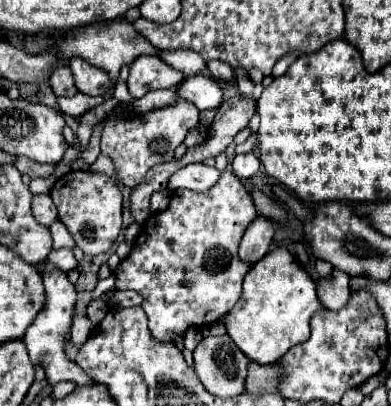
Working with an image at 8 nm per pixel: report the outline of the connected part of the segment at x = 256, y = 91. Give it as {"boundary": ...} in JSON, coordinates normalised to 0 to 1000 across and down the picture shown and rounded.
{"boundary":[[[598,172],[598,182],[604,182],[604,192],[609,192],[609,222],[614,222],[614,232],[660,246],[665,232],[670,232],[670,212],[665,212],[665,207],[660,207],[660,212],[645,207],[645,197],[639,197],[639,192],[629,187],[629,177],[619,177],[619,172]]]}

